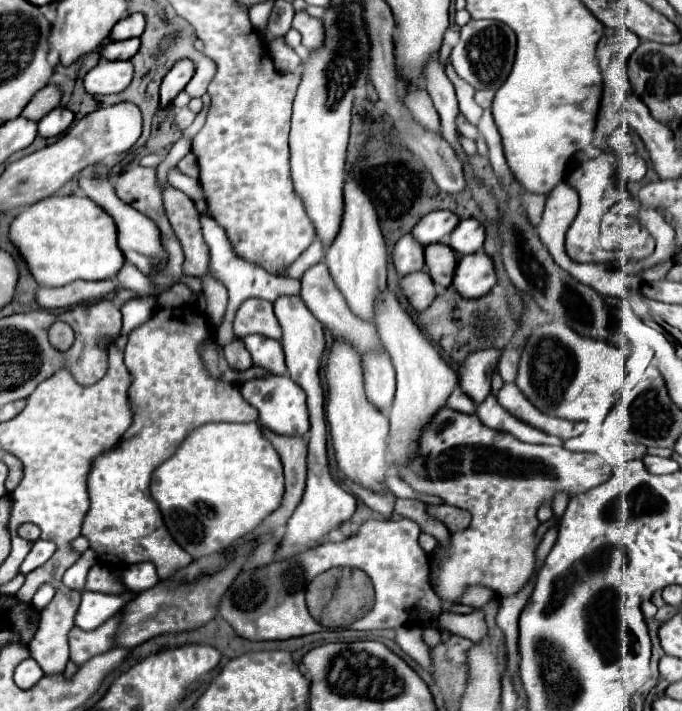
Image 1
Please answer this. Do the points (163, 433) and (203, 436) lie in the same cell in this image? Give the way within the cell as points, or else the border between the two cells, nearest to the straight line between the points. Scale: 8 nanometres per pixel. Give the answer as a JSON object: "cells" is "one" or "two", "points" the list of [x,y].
{"cells":"two","points":[[150,486],[154,471],[175,453],[179,444],[185,439],[185,436],[188,436],[195,428],[209,422],[251,423],[256,421]]}

